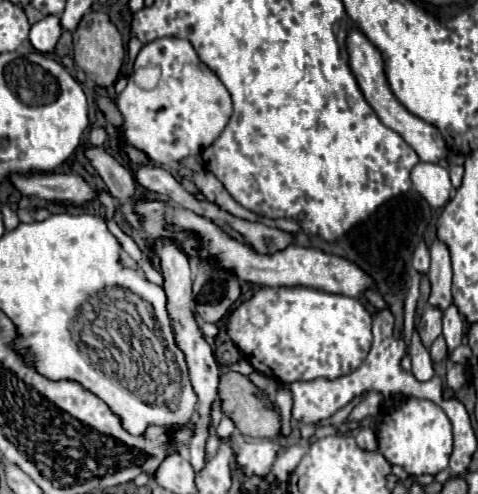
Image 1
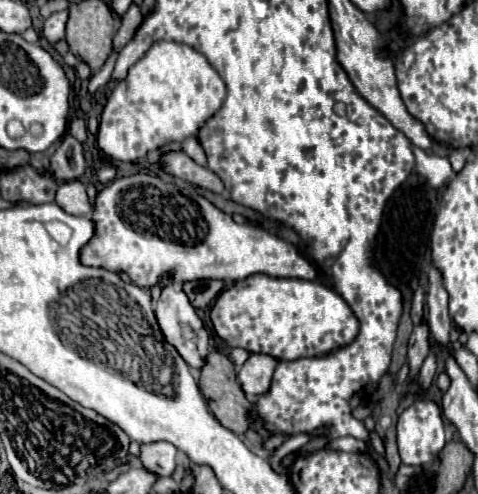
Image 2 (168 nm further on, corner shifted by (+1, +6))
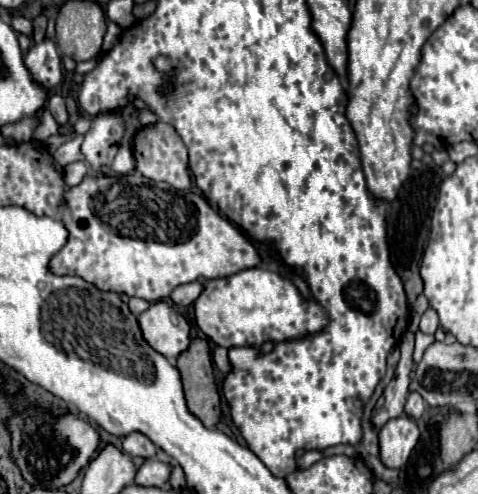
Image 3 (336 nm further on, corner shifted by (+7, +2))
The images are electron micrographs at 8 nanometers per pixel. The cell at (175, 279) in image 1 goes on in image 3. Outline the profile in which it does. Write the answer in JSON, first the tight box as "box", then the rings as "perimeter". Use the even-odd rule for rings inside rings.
{"box":[138,302,190,364],"perimeter":[[[154,302],[146,312],[138,316],[138,324],[144,340],[172,364],[188,348],[190,328],[180,328],[172,322],[174,308],[166,302]]]}

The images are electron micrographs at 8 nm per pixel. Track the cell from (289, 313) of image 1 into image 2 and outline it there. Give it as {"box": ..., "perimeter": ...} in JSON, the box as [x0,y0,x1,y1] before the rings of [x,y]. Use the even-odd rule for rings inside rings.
{"box":[210,274,360,362],"perimeter":[[[254,274],[226,288],[216,298],[210,318],[216,334],[230,348],[240,346],[250,354],[268,354],[284,362],[328,356],[350,346],[360,332],[358,318],[332,288],[300,278],[270,278],[264,274]]]}

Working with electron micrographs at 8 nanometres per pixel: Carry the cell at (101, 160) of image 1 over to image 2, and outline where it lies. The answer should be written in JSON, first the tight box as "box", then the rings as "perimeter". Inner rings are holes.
{"box":[70,118,88,144],"perimeter":[[[74,118],[72,122],[70,122],[70,134],[80,142],[80,144],[84,144],[86,140],[88,140],[88,130],[86,130],[86,122],[84,120],[78,120],[78,118]]]}

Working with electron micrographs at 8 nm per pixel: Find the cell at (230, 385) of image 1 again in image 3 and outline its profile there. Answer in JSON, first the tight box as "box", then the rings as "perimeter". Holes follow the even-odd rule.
{"box":[176,338,220,428],"perimeter":[[[194,338],[192,344],[178,356],[176,368],[182,378],[188,410],[200,418],[204,426],[214,428],[220,418],[220,396],[212,376],[210,342]]]}

